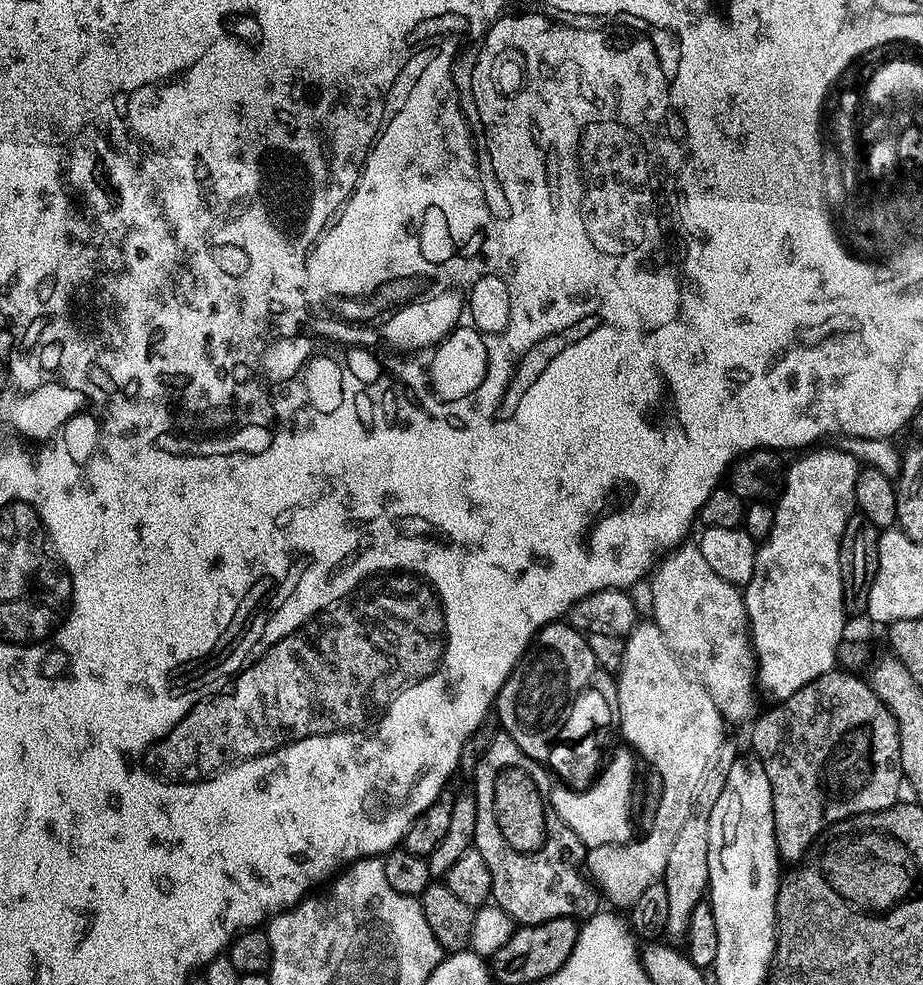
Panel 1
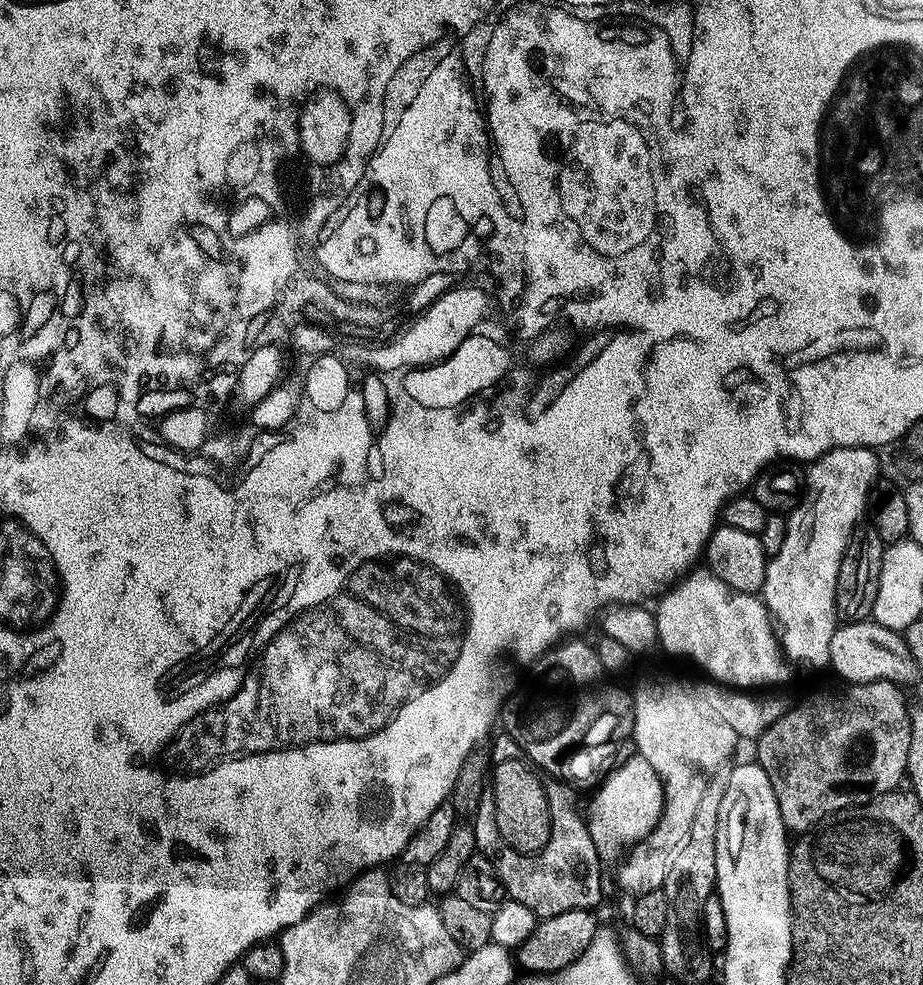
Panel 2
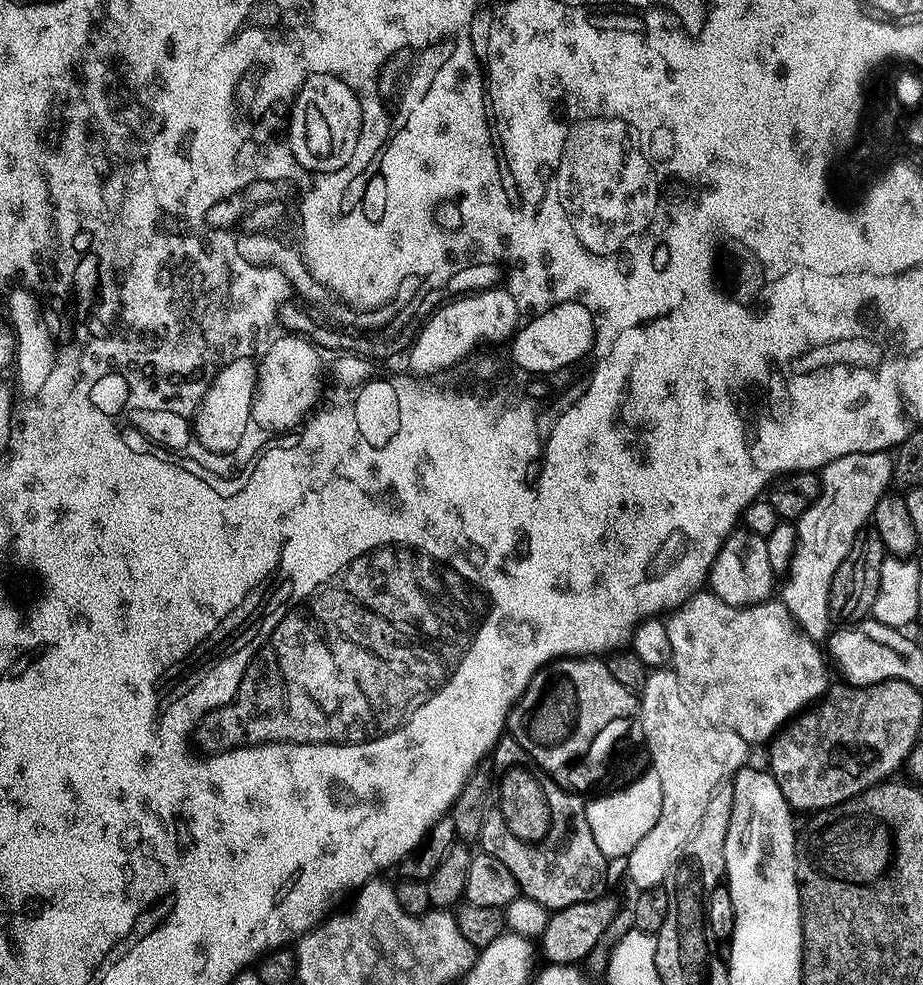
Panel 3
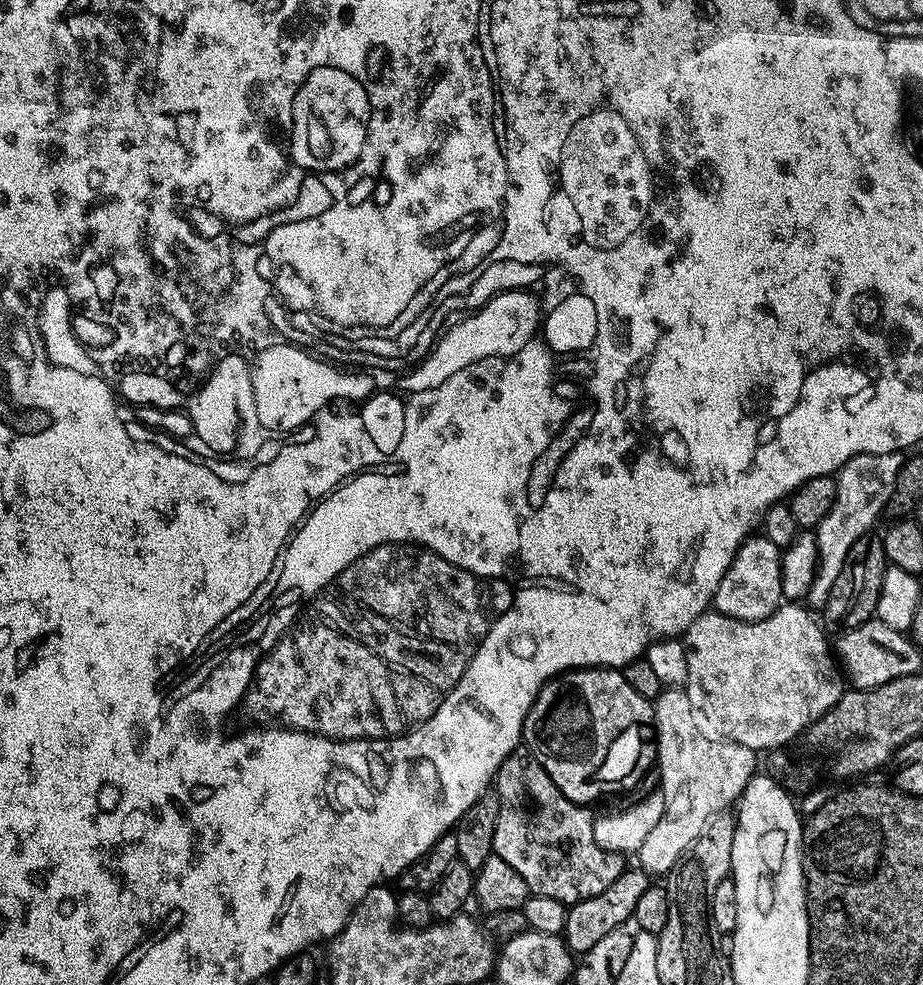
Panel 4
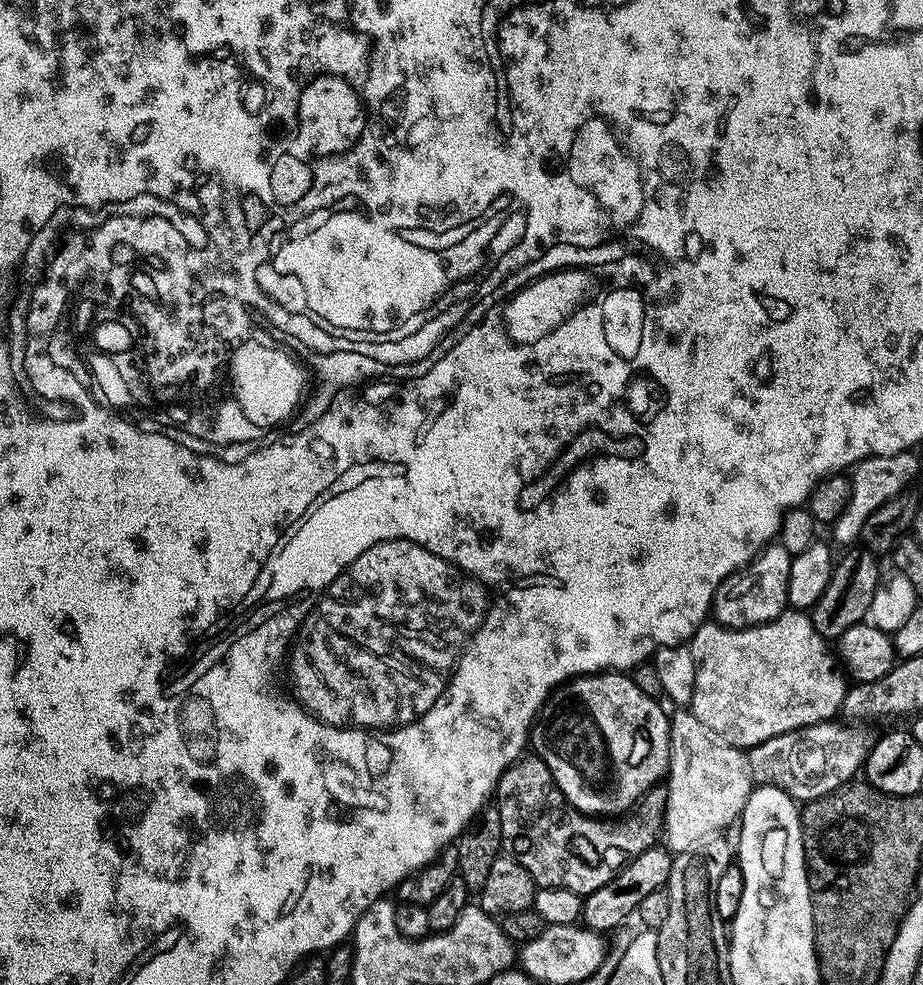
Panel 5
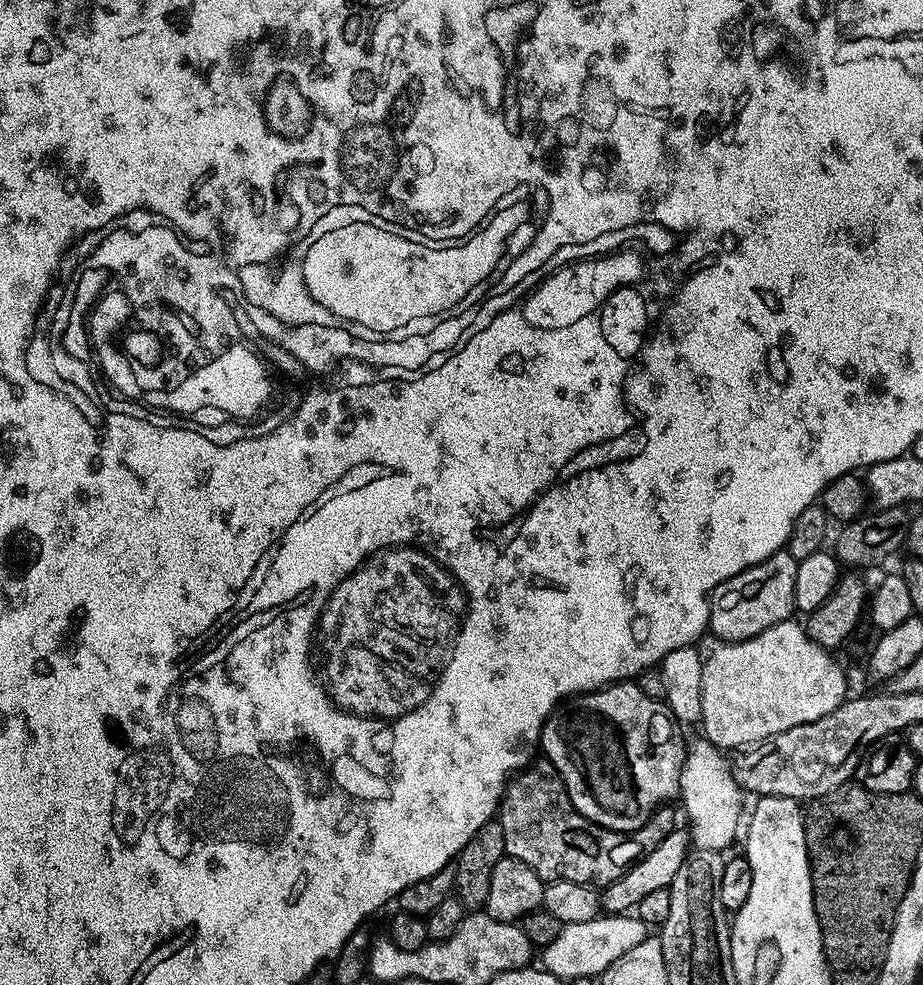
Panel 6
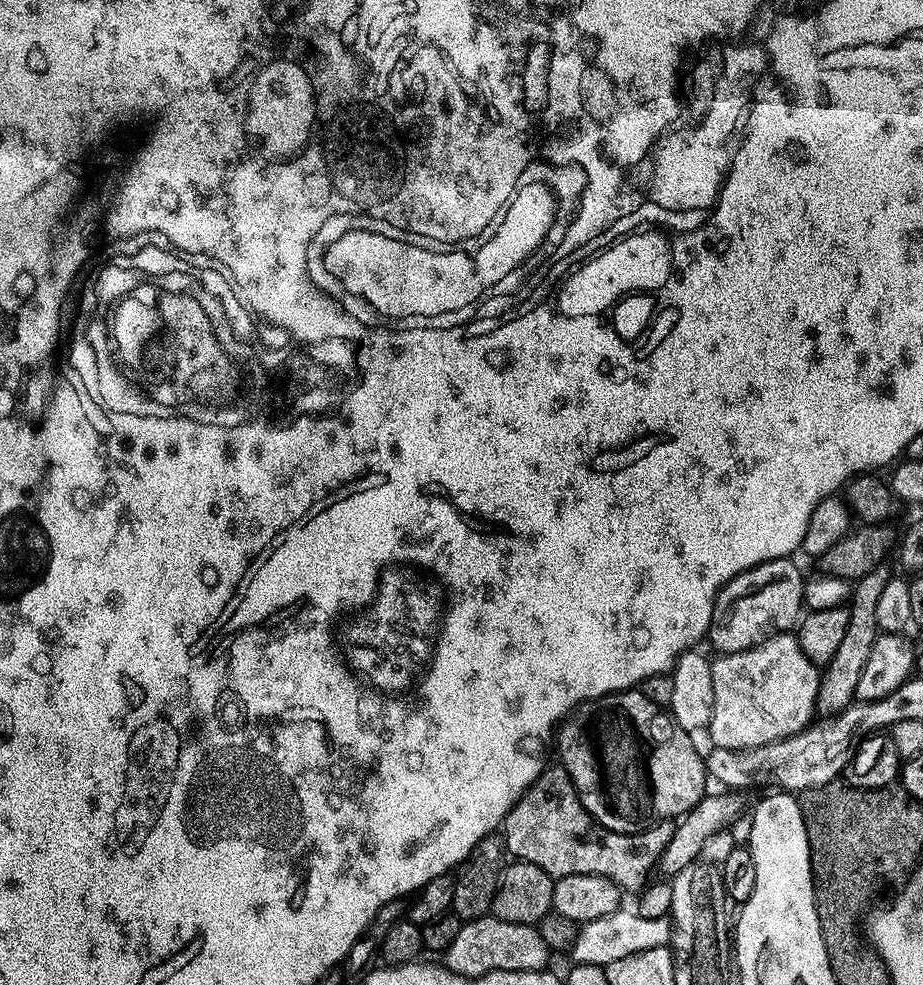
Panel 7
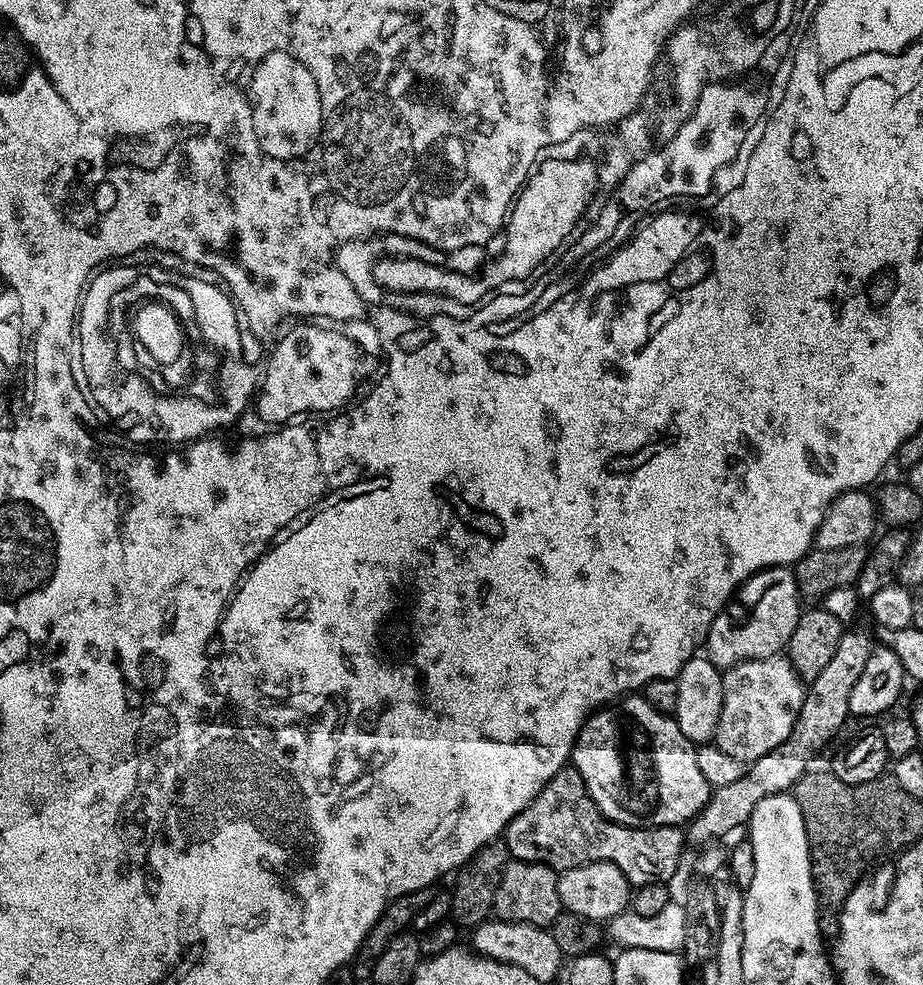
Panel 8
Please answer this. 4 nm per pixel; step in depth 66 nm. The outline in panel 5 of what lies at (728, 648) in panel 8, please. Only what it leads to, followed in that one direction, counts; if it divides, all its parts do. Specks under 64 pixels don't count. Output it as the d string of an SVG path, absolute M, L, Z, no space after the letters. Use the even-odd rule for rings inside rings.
M773 542L744 567L732 572L720 583L712 599L710 612L715 623L726 628L753 628L777 620L789 607L787 586L792 559L781 543Z

